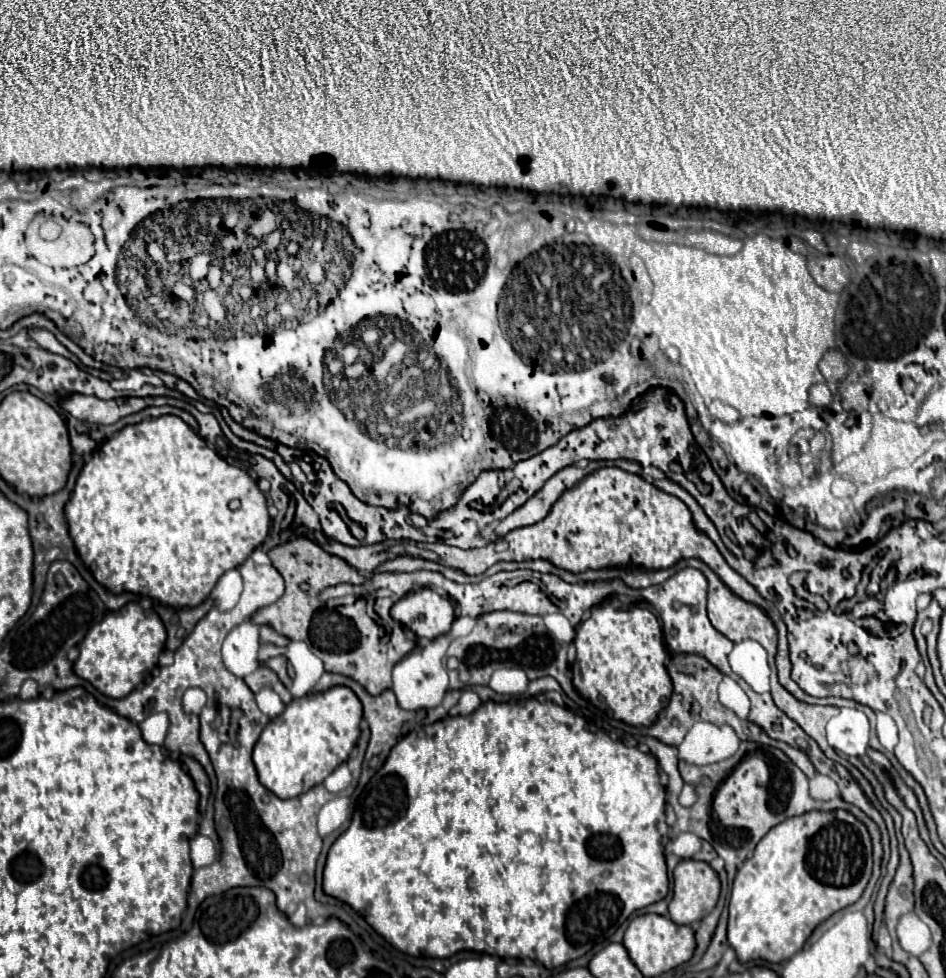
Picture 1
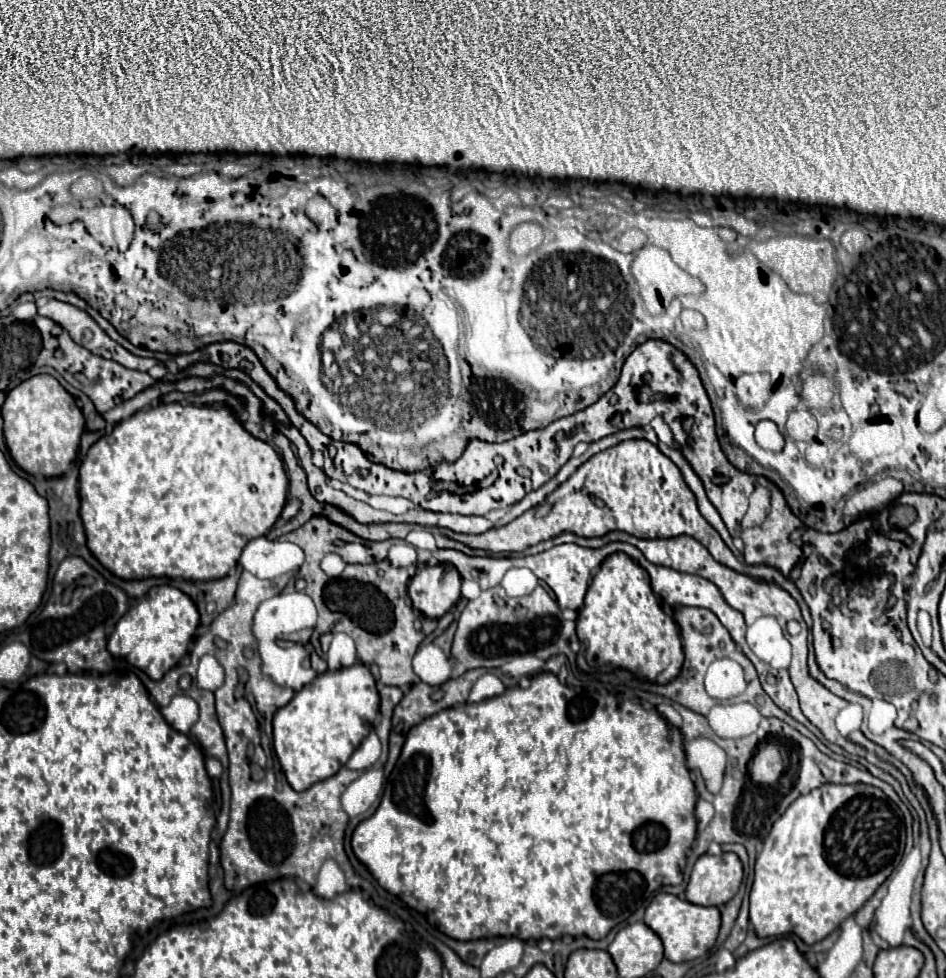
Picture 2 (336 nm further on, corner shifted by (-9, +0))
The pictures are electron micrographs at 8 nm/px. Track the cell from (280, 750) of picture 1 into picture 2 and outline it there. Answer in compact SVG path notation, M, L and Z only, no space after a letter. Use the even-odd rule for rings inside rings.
M353 664L349 668L319 674L311 684L295 692L293 700L281 710L277 710L273 718L273 748L291 788L297 792L303 792L313 784L327 780L339 768L343 768L349 756L353 754L353 750L369 734L377 712L379 712L379 694L377 694L375 678L369 666L365 664Z

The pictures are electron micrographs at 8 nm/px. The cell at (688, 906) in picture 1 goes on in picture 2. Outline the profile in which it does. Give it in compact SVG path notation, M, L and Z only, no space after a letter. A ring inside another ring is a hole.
M703 854L697 858L693 866L685 896L689 902L695 902L697 906L723 906L737 894L741 880L743 866L737 854Z

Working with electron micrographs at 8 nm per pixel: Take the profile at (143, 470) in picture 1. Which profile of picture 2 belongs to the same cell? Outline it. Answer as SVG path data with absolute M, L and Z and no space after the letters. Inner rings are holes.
M161 404L149 410L139 410L131 418L119 422L109 434L101 436L91 448L81 464L79 476L79 498L81 498L81 520L87 534L87 546L95 558L111 570L115 576L125 580L143 580L153 576L183 578L183 580L217 580L225 578L231 568L237 566L243 546L251 538L265 536L269 528L277 522L287 502L287 474L283 460L271 444L253 438L243 424L225 406L181 406L181 404Z

